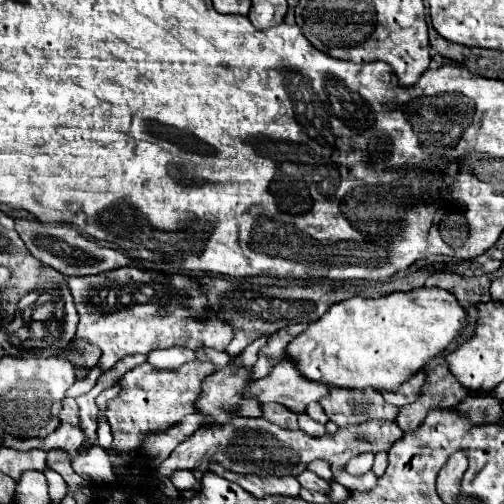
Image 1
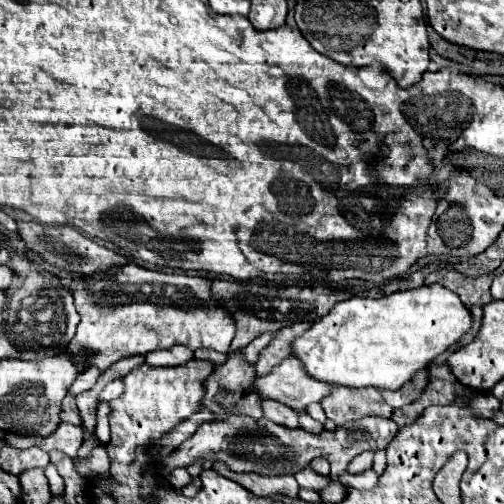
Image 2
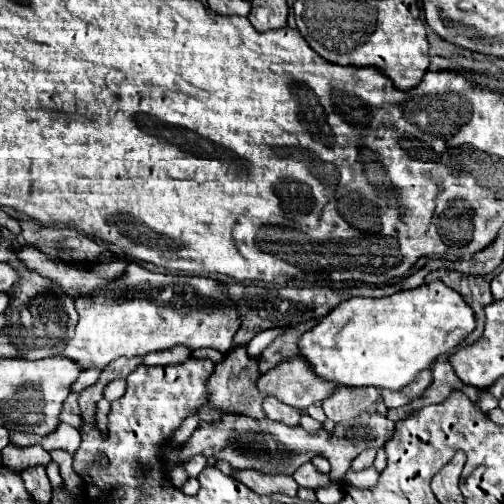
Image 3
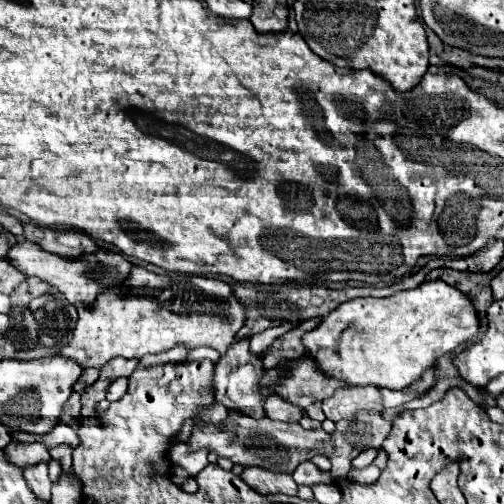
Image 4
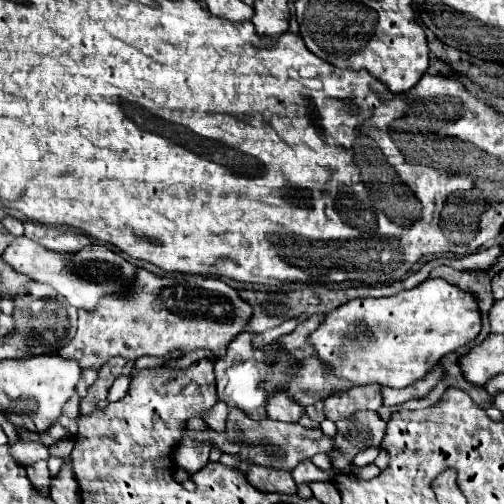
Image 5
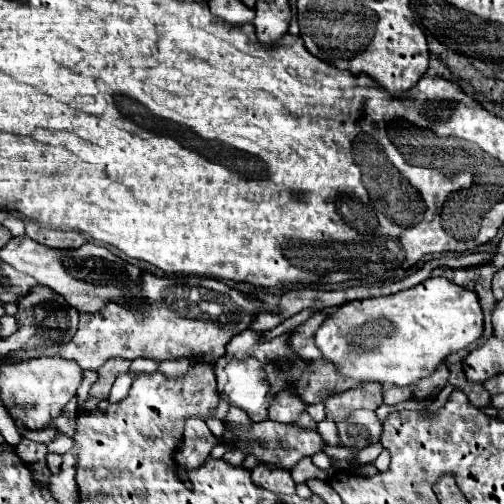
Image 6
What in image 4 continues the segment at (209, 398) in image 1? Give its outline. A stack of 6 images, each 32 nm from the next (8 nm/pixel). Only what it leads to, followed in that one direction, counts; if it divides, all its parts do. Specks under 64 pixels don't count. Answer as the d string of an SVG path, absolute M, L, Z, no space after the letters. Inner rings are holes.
M238 340L228 348L228 352L218 360L216 370L214 370L214 402L226 406L228 410L238 410L246 416L252 416L256 420L264 418L264 400L266 392L260 388L260 378L262 378L262 354L252 354L248 348L248 340Z

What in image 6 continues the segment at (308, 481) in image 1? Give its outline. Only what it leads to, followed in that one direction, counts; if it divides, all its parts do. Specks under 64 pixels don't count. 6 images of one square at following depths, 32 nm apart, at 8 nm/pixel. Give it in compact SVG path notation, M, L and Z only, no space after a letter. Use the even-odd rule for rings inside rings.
M310 458L298 462L298 466L290 474L292 474L292 478L294 478L296 484L302 484L302 482L306 482L310 478L318 478L318 480L328 480L330 478L330 472L316 468Z

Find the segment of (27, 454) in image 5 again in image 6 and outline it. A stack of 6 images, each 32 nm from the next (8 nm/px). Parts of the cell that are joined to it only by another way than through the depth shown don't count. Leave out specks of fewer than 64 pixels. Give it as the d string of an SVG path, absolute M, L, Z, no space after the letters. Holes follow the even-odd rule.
M20 440L14 446L16 456L24 462L24 464L34 464L38 460L44 460L48 456L48 448L40 442L30 442L30 440Z

